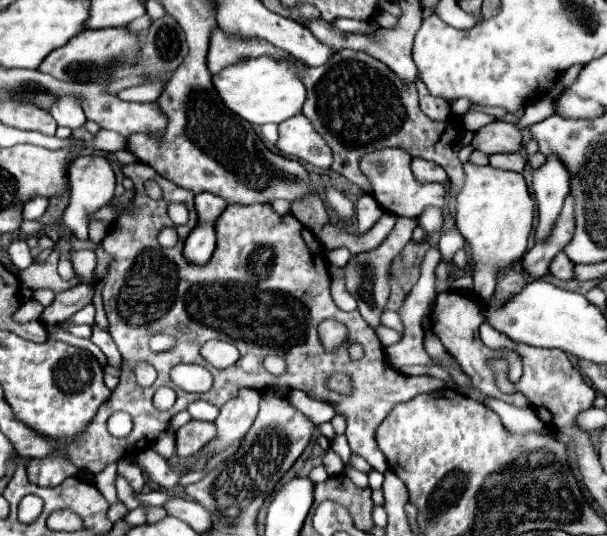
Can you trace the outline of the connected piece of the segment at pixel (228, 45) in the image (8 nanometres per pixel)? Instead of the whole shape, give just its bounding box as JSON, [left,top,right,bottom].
[208,28,294,74]

